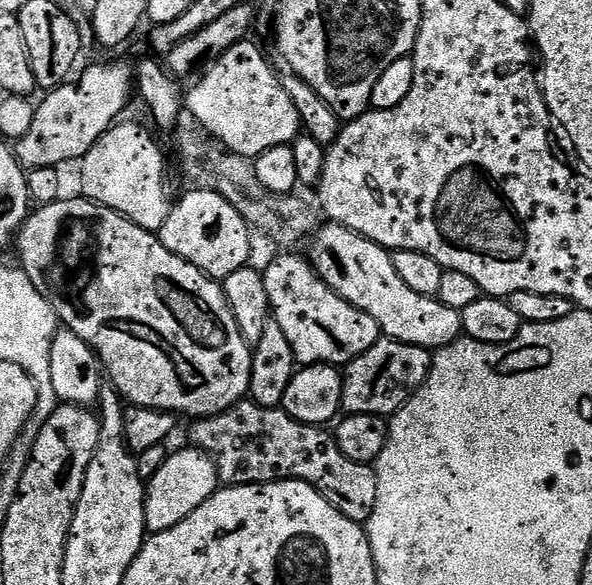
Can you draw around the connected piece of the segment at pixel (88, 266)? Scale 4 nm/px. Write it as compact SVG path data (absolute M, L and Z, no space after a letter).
M82 196L71 200L52 200L48 206L36 209L27 215L25 224L19 230L17 247L19 246L18 265L29 276L33 288L41 292L49 300L49 304L55 309L55 317L66 329L77 332L85 344L92 346L99 355L102 369L109 379L110 385L119 391L120 395L132 406L144 406L150 410L166 410L176 416L188 414L191 420L200 418L212 418L214 414L220 414L244 401L248 397L250 388L250 372L252 347L243 339L241 328L233 316L233 312L227 303L227 297L222 285L216 279L208 278L193 265L186 262L181 256L173 256L165 244L159 242L158 233L151 233L143 227L130 221L124 215L100 206L98 203Z

